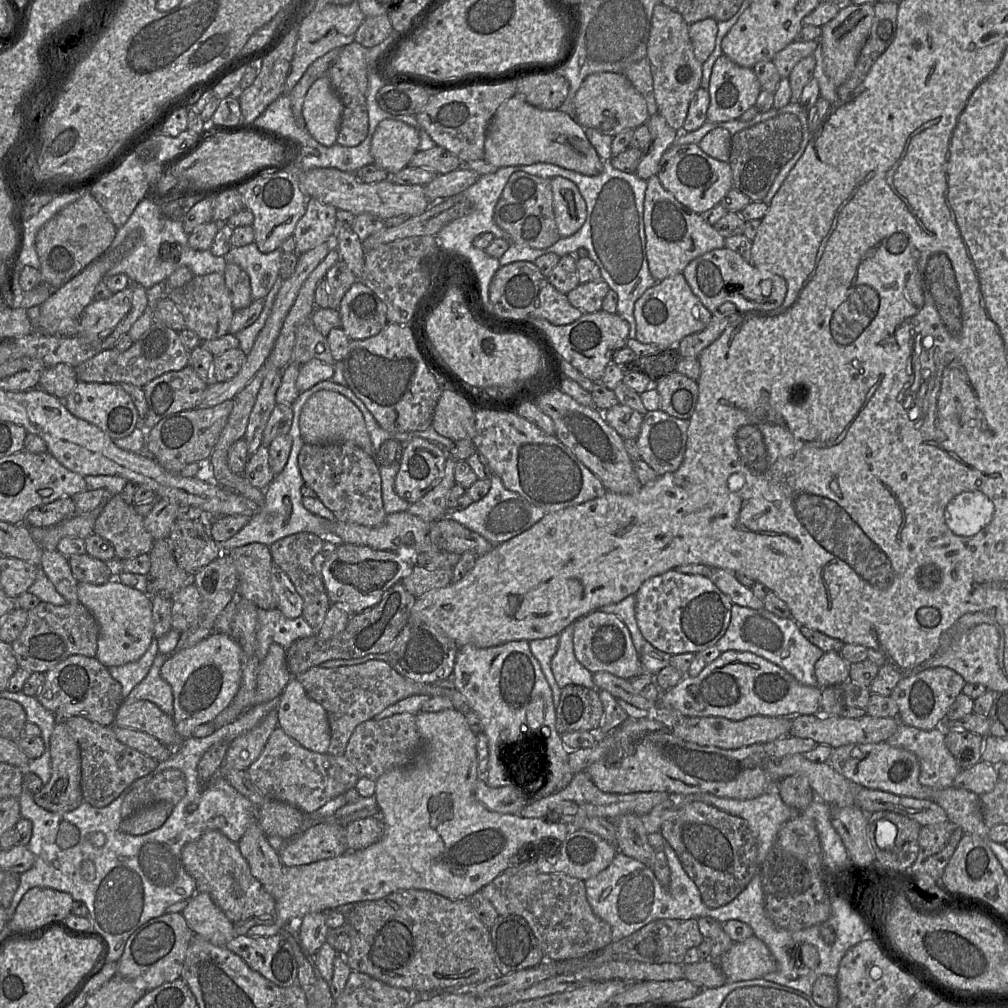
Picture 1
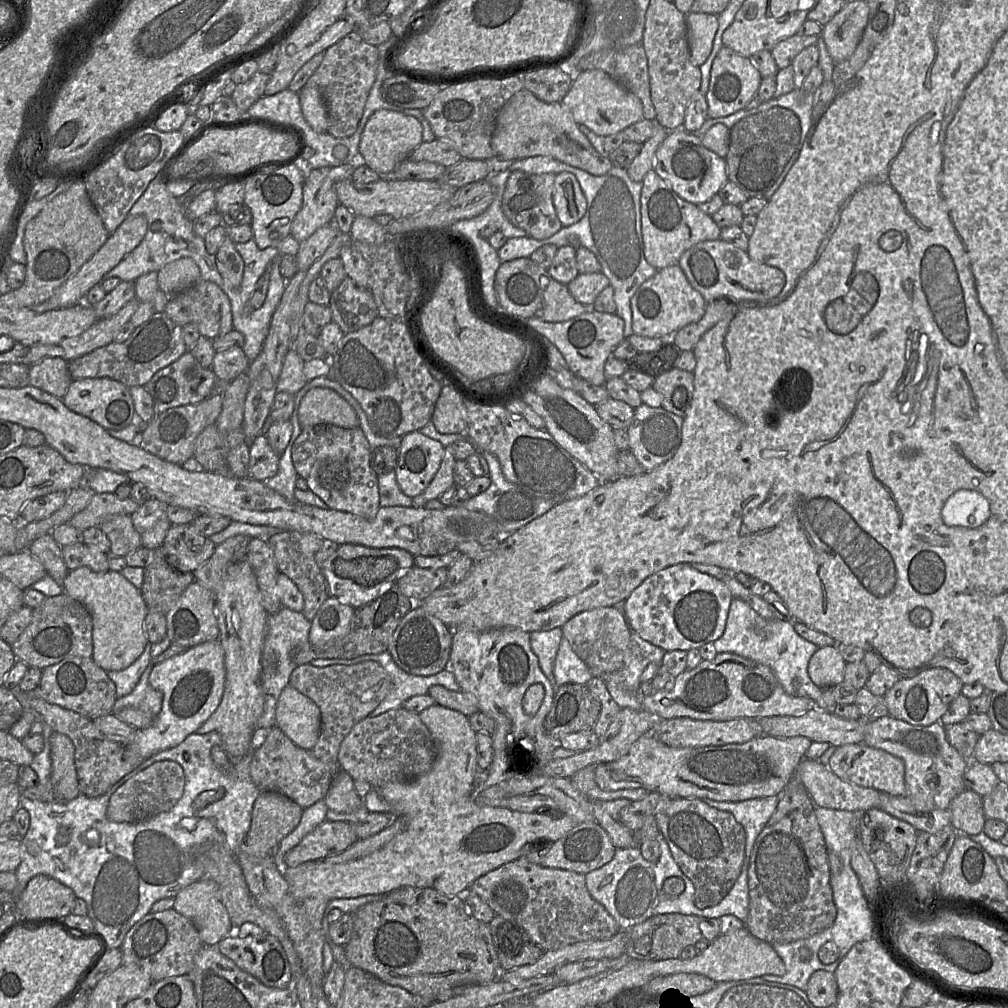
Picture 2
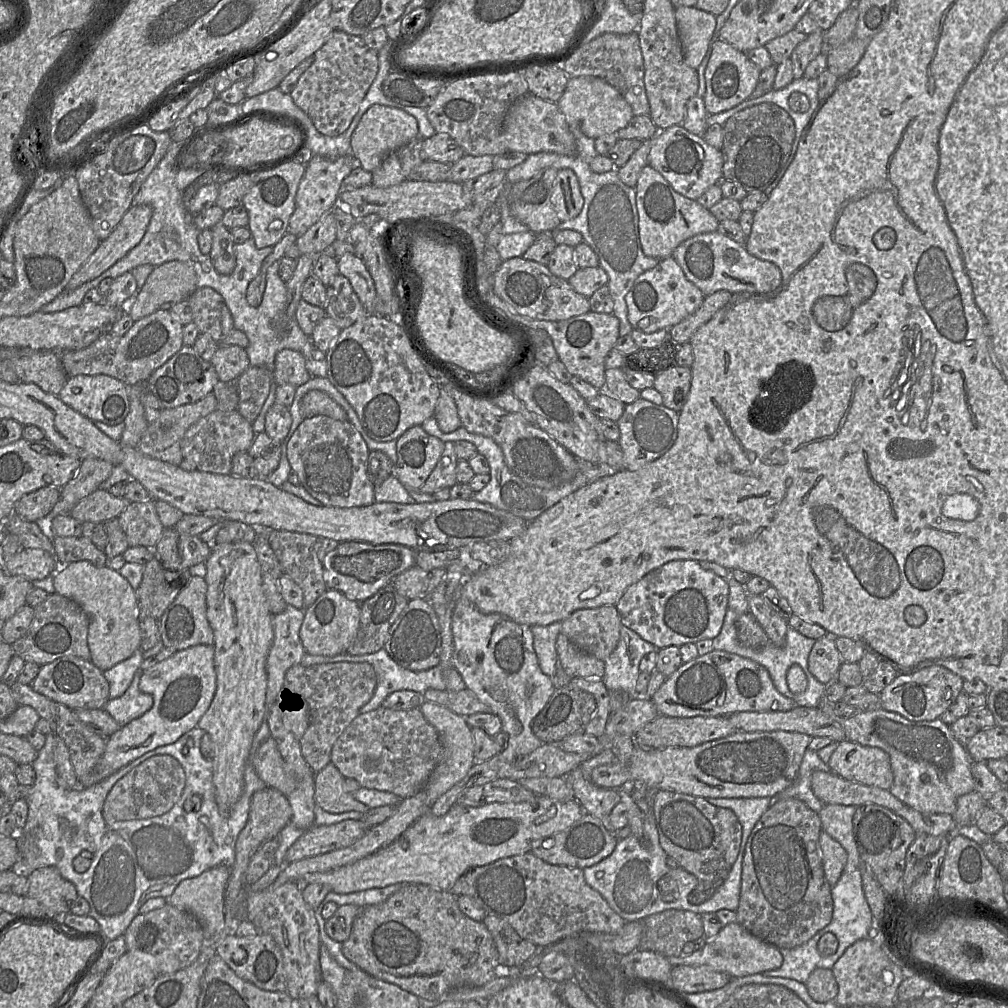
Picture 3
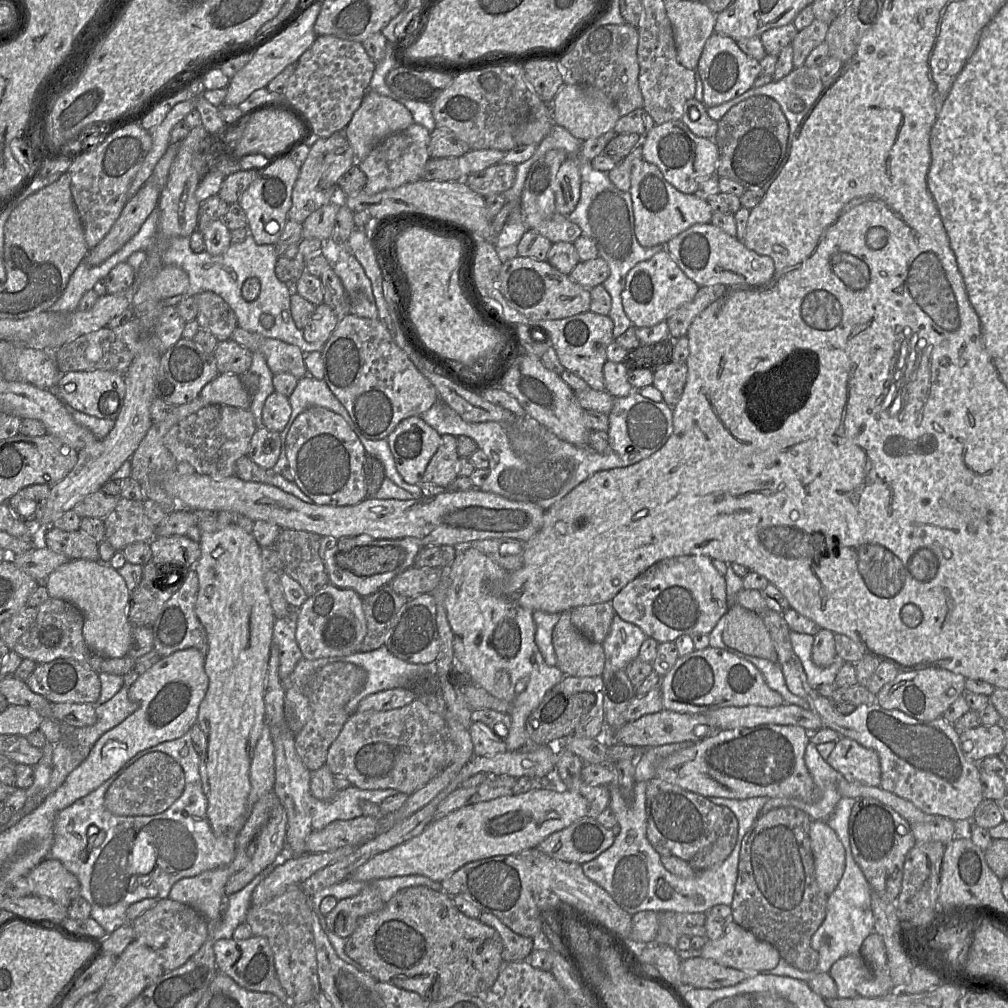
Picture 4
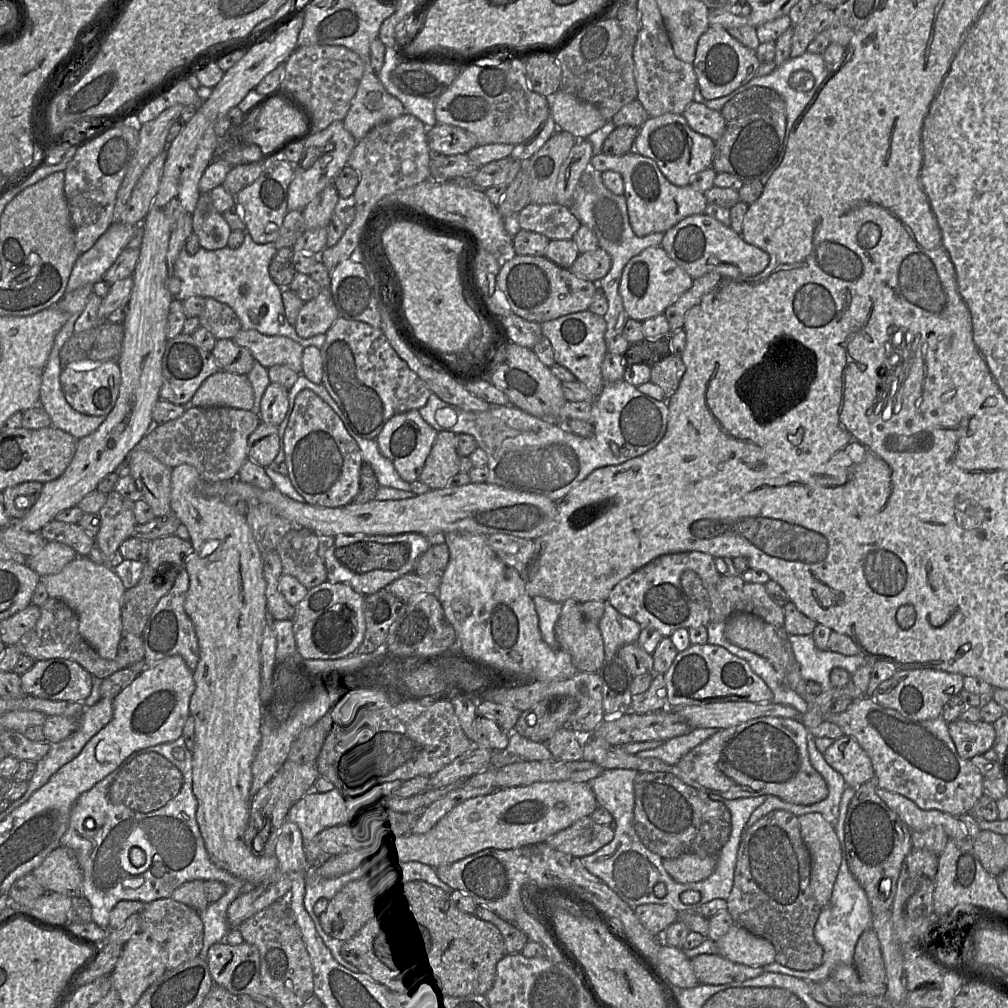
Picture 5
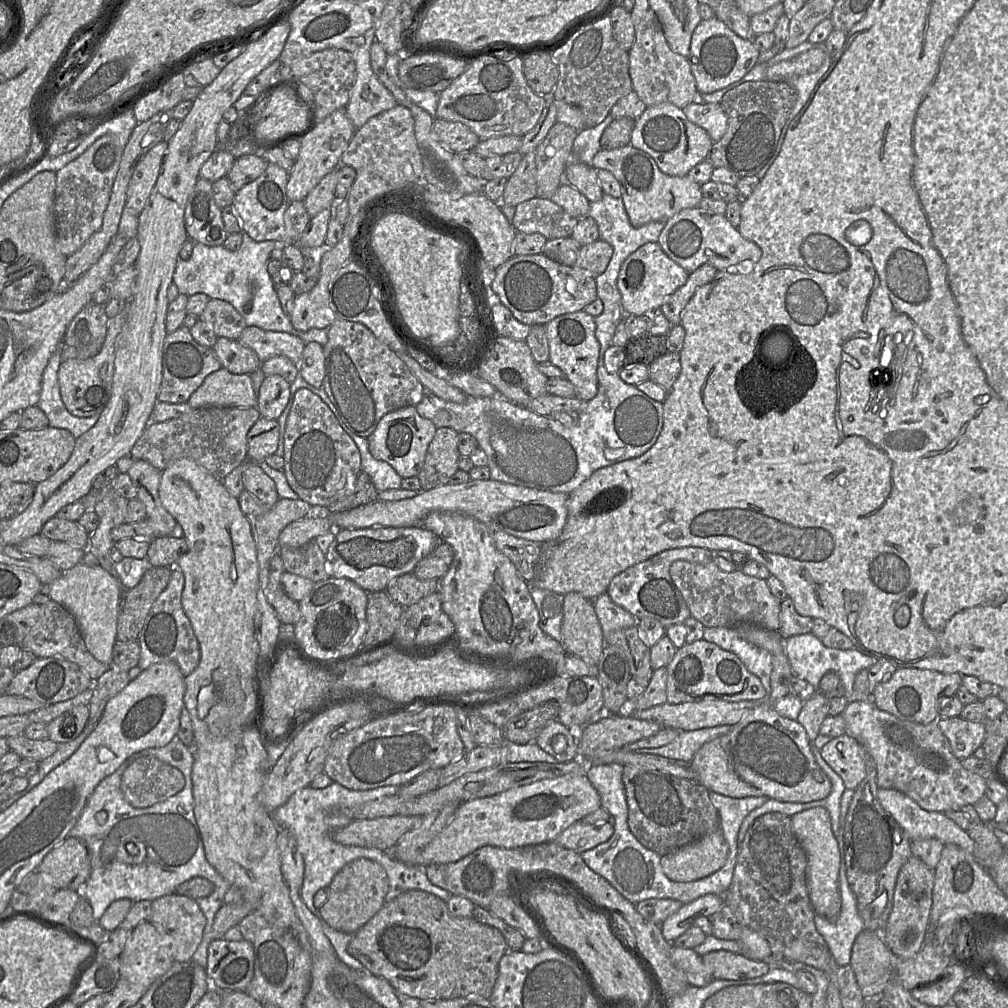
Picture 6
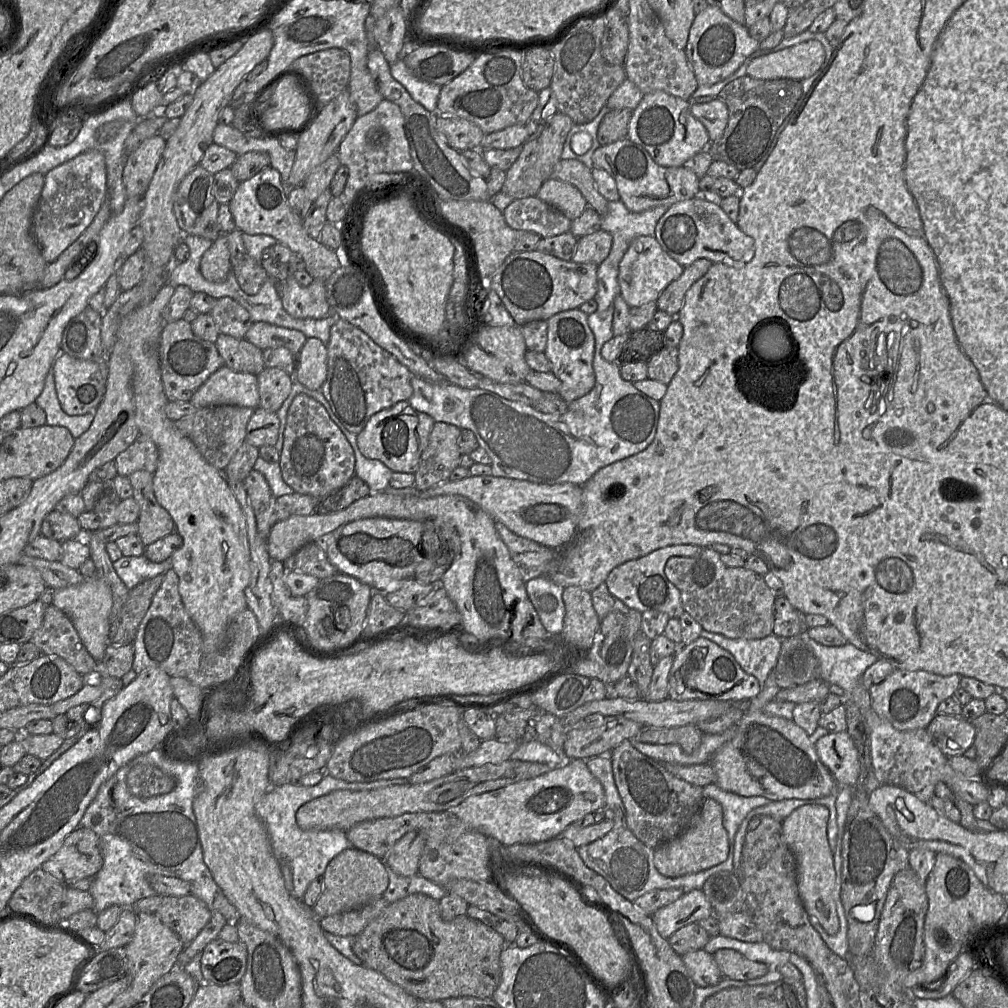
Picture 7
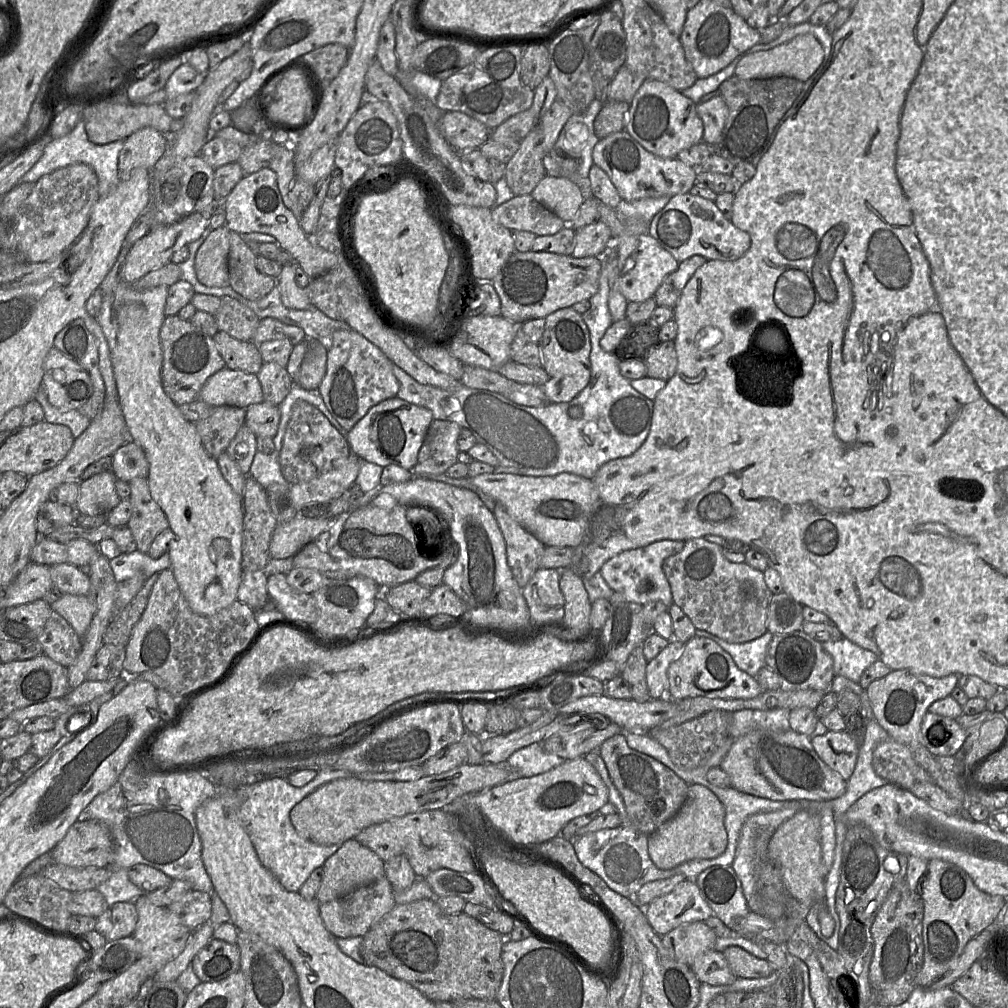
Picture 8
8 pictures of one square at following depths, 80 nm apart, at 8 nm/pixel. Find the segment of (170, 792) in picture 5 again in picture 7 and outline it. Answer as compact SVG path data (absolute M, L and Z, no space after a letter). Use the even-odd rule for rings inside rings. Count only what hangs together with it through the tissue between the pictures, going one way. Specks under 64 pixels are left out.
M142 756L130 761L130 772L127 776L128 790L138 798L149 798L171 792L175 785L175 779L155 765L148 764L148 757Z

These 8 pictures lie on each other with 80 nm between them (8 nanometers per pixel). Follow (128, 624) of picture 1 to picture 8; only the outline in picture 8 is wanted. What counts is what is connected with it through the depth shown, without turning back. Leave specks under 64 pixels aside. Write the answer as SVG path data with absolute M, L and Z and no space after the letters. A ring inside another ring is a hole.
M63 594L59 600L51 604L56 611L83 637L92 621L95 606L87 595Z

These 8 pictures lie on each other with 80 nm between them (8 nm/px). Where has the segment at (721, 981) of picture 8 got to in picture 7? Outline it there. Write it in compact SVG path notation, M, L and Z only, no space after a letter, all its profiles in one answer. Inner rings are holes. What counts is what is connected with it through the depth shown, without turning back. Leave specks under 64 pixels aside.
M703 949L690 951L681 959L697 987L716 985L723 978L713 955Z

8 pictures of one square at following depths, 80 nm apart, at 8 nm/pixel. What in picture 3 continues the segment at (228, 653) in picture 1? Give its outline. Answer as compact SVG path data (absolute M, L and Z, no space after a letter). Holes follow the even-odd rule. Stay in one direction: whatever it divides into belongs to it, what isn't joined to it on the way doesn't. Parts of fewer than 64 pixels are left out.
M195 645L176 651L144 671L139 689L153 697L151 709L107 738L102 757L94 771L83 780L85 788L108 778L145 753L176 742L197 726L216 691L214 652L213 645Z

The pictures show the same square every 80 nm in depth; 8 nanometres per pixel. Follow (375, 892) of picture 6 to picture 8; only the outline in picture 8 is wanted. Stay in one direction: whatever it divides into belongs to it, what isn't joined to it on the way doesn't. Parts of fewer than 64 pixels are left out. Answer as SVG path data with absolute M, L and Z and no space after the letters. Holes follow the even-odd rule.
M355 838L343 842L323 864L323 877L315 899L319 904L342 898L356 888L368 885L385 875L384 861Z

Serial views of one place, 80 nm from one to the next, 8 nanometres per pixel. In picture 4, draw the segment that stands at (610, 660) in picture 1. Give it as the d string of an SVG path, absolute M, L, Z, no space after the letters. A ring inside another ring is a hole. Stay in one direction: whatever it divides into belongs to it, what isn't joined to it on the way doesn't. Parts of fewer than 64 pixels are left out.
M611 602L578 606L570 610L572 625L588 640L600 644L610 631L614 615Z

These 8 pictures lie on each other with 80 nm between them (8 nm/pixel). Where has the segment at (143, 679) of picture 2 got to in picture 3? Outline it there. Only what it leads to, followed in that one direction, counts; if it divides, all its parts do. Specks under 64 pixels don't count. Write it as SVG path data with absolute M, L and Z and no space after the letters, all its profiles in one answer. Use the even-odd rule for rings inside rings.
M138 669L126 692L115 699L109 699L104 710L122 727L142 716L153 705L153 697L139 689L139 682L144 671Z

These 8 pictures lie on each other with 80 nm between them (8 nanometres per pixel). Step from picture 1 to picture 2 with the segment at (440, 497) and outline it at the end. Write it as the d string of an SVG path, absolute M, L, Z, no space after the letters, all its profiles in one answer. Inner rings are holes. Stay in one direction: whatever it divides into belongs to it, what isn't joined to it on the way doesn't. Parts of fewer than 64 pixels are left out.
M445 447L441 465L427 488L418 496L412 498L413 507L425 507L432 499L438 499L450 486L454 484L454 467L456 459L452 453L452 447Z

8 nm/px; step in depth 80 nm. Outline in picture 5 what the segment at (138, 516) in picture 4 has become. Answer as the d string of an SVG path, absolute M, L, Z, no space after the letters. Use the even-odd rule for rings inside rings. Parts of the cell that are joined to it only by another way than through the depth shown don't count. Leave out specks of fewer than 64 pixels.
M117 491L107 494L107 500L99 511L100 529L95 535L97 546L104 558L106 565L115 551L119 551L122 542L132 537L132 531L137 525L134 516L134 502L125 498Z

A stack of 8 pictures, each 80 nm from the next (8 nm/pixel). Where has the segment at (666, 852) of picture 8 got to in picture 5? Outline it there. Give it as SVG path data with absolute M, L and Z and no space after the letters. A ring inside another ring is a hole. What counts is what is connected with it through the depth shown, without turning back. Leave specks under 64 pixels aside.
M683 854L677 858L663 859L662 864L677 883L685 884L708 878L714 872L717 861L718 855Z

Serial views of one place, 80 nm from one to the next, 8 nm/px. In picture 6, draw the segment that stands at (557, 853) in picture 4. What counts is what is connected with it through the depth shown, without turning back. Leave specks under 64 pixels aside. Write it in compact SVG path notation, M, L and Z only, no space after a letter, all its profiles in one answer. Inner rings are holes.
M577 821L562 831L554 841L581 854L608 841L613 833L614 826L609 822L595 826Z

